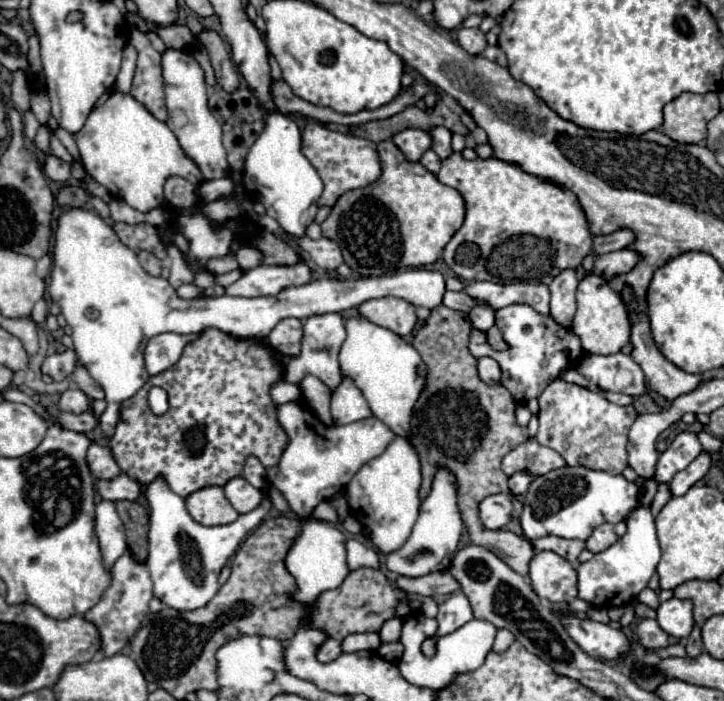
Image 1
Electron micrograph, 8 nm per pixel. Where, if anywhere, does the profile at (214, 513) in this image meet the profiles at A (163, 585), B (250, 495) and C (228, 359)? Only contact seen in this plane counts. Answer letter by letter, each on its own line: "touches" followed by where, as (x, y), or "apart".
A: touches (205, 524)
B: touches (229, 502)
C: touches (203, 488)

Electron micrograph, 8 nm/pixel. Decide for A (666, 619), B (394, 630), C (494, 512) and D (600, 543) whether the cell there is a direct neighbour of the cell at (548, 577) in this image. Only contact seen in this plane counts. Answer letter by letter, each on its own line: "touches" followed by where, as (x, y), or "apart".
A: apart
B: apart
C: apart
D: apart

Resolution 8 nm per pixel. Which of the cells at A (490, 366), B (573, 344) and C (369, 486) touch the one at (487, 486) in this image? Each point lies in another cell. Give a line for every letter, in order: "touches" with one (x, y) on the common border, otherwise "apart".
A: touches (482, 380)
B: touches (468, 346)
C: touches (420, 466)

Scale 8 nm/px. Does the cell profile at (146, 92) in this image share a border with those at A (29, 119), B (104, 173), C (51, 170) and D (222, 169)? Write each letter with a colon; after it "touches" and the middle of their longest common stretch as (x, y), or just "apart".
A: apart
B: touches (146, 108)
C: apart
D: touches (163, 88)

